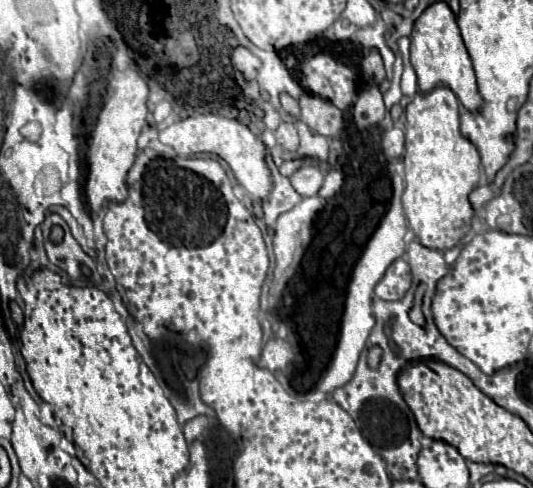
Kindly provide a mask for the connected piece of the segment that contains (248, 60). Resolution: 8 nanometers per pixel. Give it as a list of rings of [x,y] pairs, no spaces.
[[[239,46],[239,48],[235,50],[235,54],[233,54],[233,64],[235,64],[235,68],[237,68],[239,72],[245,74],[245,66],[257,66],[259,60],[257,60],[249,50],[245,50],[245,48]]]

